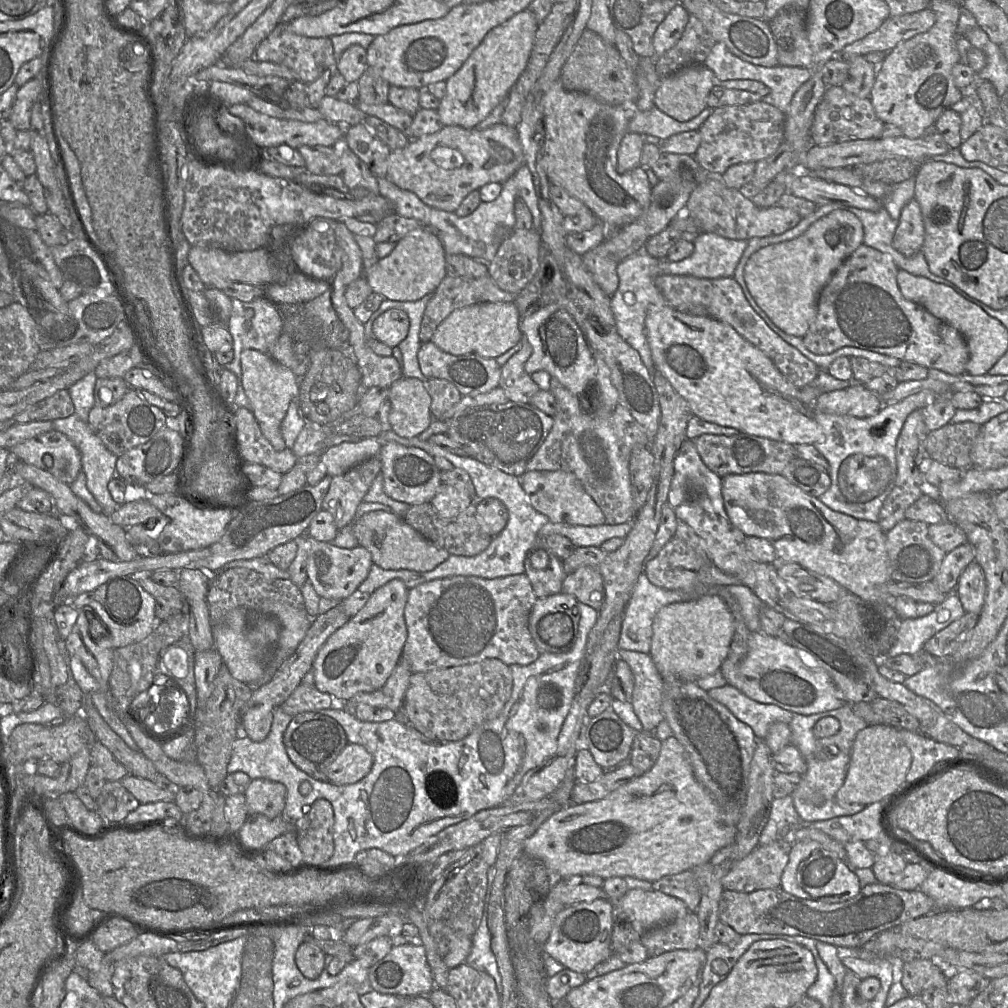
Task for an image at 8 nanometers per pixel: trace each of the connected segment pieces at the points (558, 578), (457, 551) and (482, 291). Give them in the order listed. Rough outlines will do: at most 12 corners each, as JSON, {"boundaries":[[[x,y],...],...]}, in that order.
{"boundaries":[[[550,553],[543,570],[524,560],[525,575],[537,598],[561,593],[566,573]],[[431,502],[411,505],[403,518],[450,555],[475,556],[494,537],[473,508],[455,518]],[[446,275],[426,304],[421,343],[454,310],[514,302],[489,275]]]}

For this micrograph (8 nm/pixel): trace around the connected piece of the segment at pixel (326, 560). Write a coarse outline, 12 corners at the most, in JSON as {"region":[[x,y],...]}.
{"region":[[305,535],[307,576],[320,597],[344,600],[373,564],[362,546]]}

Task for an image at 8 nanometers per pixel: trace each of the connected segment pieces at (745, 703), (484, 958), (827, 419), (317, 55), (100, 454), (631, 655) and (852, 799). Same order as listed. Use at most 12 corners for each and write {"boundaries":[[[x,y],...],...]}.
{"boundaries":[[[728,684],[711,689],[764,740],[773,723],[790,724],[794,715],[779,706],[754,701]],[[488,870],[483,915],[472,936],[472,948],[465,963],[484,968],[503,993],[497,961],[491,949],[488,905],[495,875]],[[922,391],[871,417],[815,411],[831,485],[819,499],[877,522]],[[279,22],[254,58],[290,68],[305,84],[336,57],[329,37]],[[75,413],[54,430],[79,450],[87,489],[110,515],[119,507],[107,489],[117,457]],[[617,649],[634,676],[631,704],[645,732],[664,719],[663,679],[650,655]],[[899,729],[855,737],[840,805],[869,805],[907,784],[911,751]]]}

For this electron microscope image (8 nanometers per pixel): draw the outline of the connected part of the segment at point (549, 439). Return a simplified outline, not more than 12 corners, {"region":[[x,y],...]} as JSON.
{"region":[[552,376],[554,424],[526,471],[572,472],[607,524],[638,511],[629,461],[651,445],[621,404],[584,412]]}

